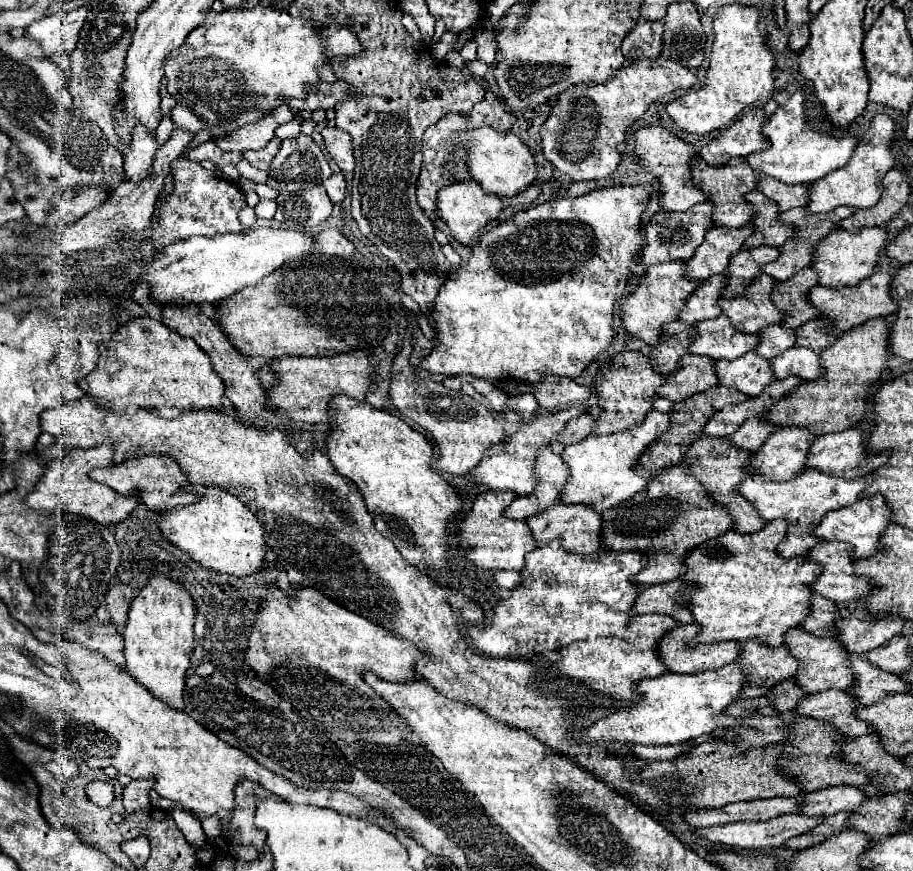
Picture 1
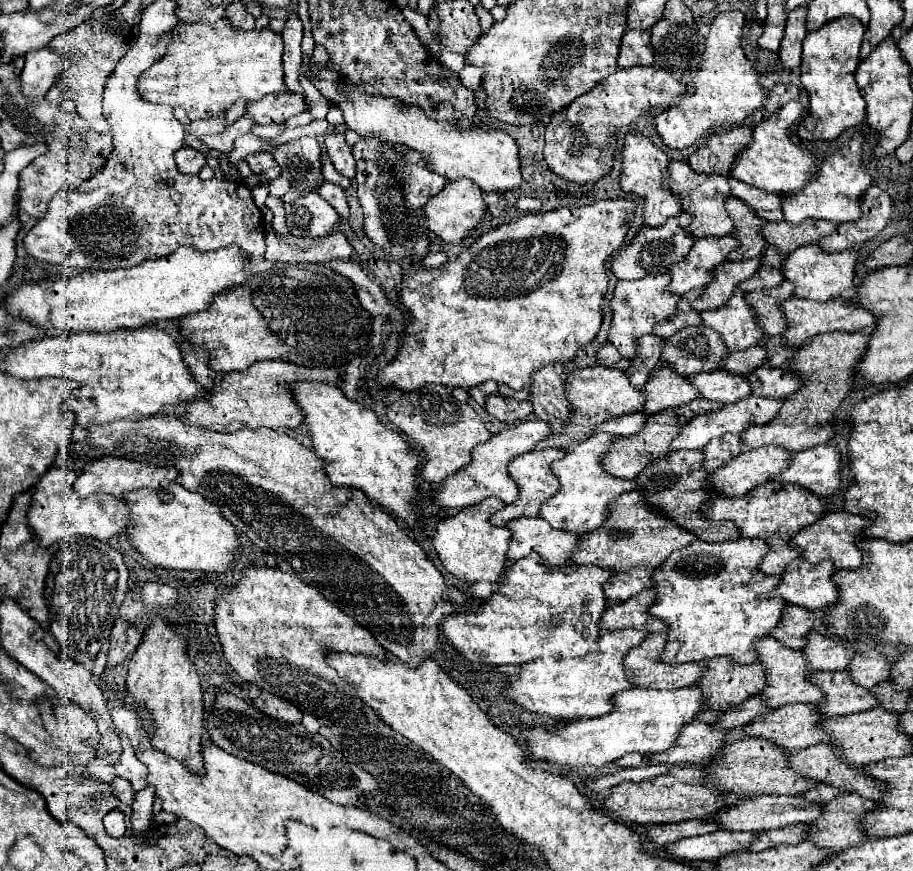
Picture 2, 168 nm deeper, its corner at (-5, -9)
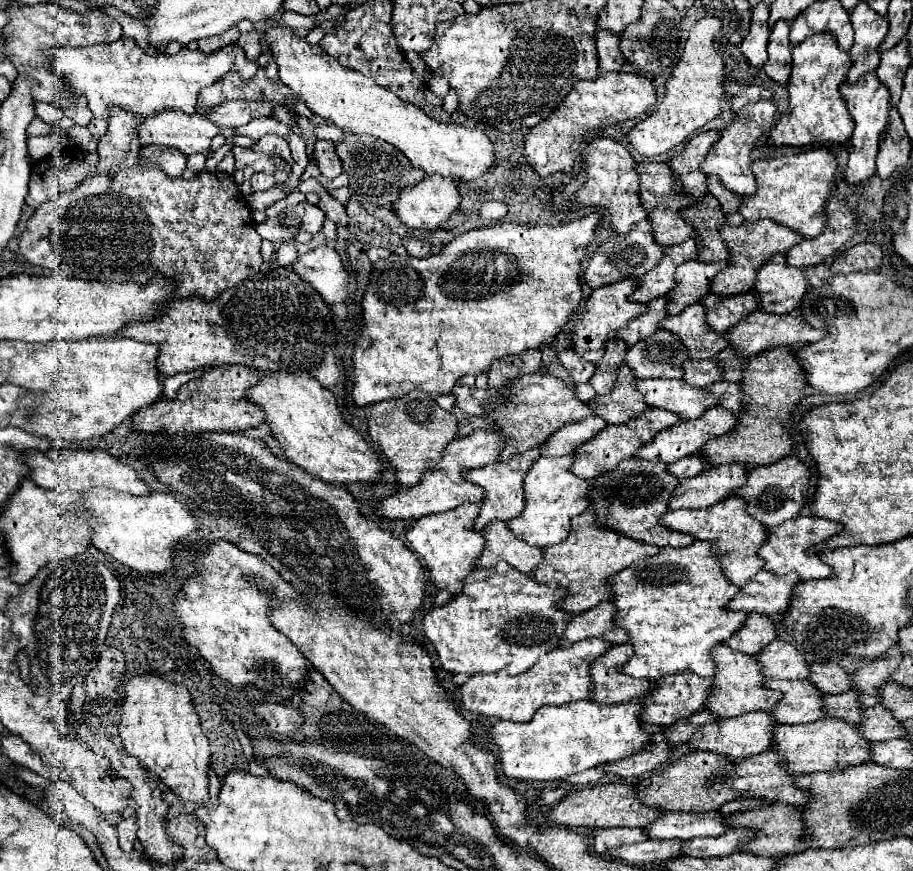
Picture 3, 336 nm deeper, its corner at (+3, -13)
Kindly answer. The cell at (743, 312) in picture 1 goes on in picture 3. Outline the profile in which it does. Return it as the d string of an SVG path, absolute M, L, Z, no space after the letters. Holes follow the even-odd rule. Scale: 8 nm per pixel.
M695 303L675 317L665 317L659 327L677 335L691 359L713 359L721 349L727 347L727 341L707 327L703 315L703 305Z

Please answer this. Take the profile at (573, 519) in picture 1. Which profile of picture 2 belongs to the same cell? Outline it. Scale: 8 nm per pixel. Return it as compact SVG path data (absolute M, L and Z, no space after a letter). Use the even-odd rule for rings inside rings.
M519 517L513 519L507 527L513 533L507 559L521 559L533 551L539 553L541 563L547 563L549 567L563 567L571 561L581 543L577 533L553 529L541 517Z

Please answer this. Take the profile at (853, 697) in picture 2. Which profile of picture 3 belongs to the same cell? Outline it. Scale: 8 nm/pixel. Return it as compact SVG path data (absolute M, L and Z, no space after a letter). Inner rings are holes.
M765 679L763 687L775 689L783 693L783 699L773 705L769 715L775 723L811 723L823 717L821 711L821 695L811 687L807 681L779 681L779 679Z

